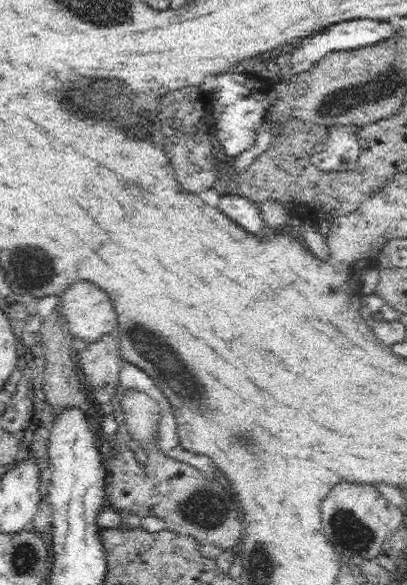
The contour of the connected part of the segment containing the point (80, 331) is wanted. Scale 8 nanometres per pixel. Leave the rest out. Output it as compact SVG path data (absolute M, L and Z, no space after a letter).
M78 280L62 293L58 298L57 314L64 317L64 323L70 335L88 342L96 342L102 338L102 335L110 334L118 327L118 314L108 293L88 280Z

